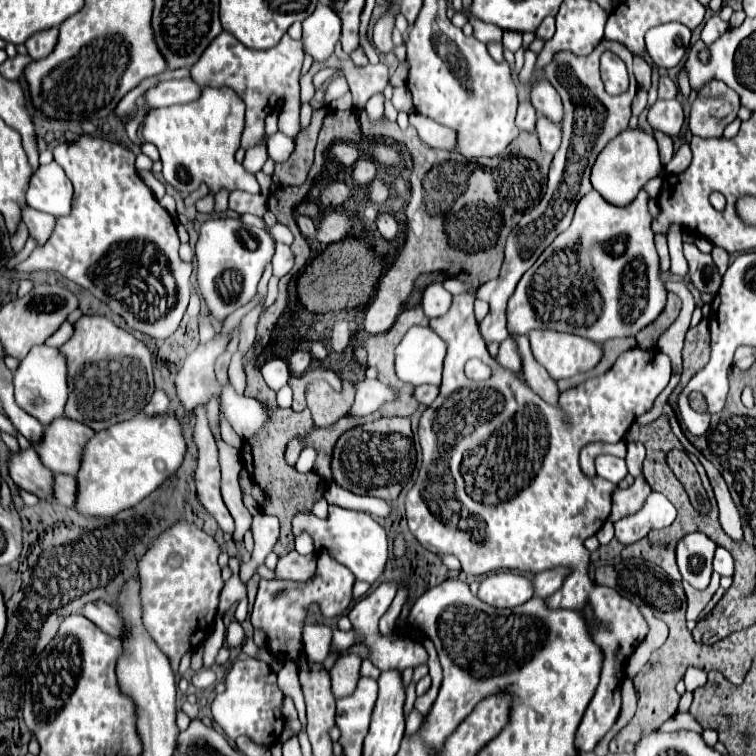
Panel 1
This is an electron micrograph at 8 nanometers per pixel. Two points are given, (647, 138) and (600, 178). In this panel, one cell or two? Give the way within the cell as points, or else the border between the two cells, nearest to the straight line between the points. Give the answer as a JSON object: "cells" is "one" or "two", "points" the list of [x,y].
{"cells":"one","points":[[611,175]]}

